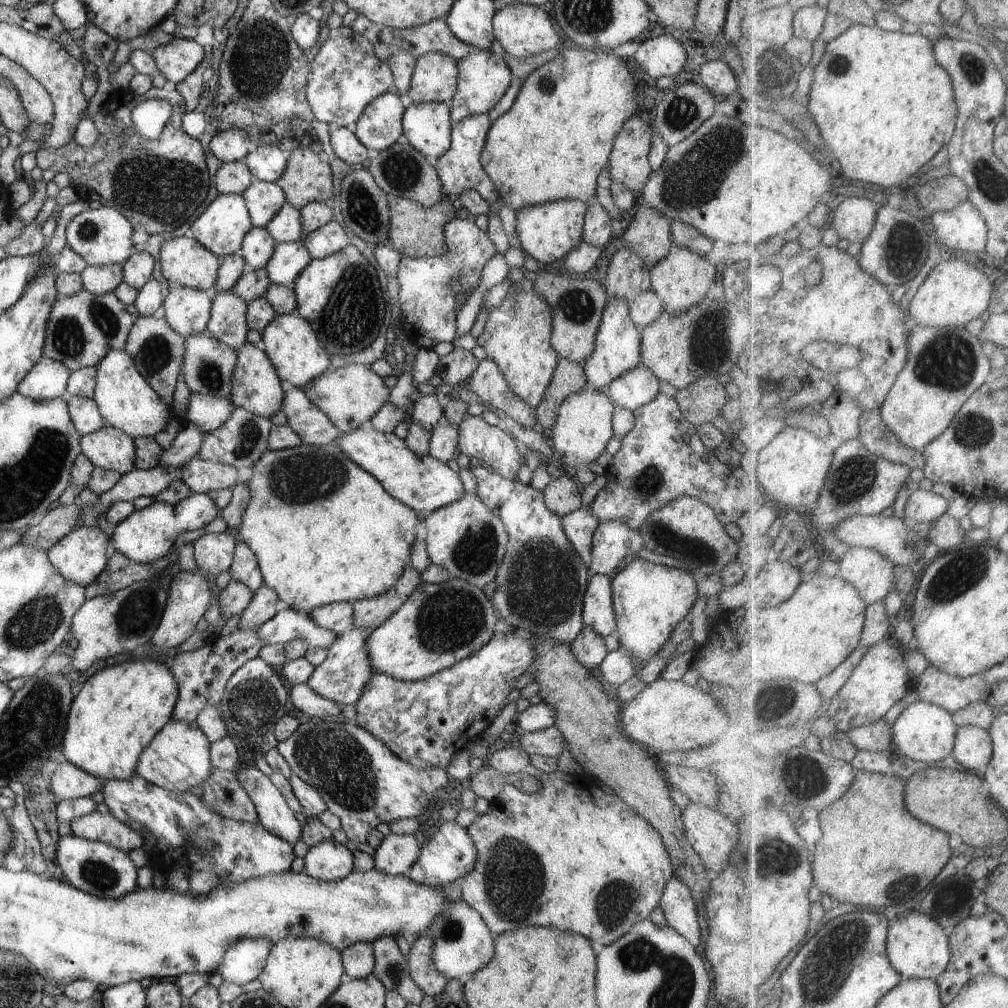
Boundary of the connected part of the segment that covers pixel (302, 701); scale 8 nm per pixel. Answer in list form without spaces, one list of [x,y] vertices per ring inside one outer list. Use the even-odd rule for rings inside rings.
[[[308,683],[296,684],[290,687],[290,704],[314,720],[328,719],[330,716],[338,716],[343,706],[322,698],[316,694]]]

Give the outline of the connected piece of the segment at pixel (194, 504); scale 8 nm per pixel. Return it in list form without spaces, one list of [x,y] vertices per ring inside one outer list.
[[[192,493],[177,504],[154,500],[148,507],[134,510],[128,518],[112,527],[112,549],[118,550],[132,562],[151,564],[166,556],[172,544],[179,543],[178,534],[205,528],[218,517],[219,508],[212,502],[212,498],[204,493]]]

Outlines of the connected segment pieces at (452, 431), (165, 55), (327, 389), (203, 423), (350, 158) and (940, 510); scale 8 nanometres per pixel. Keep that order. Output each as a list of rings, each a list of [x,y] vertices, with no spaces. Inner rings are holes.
[[[447,419],[438,422],[431,430],[429,454],[447,463],[458,456],[459,430]]]
[[[174,38],[170,43],[154,48],[152,56],[159,73],[178,84],[202,62],[204,48],[194,39]]]
[[[349,364],[312,378],[302,390],[343,434],[367,426],[372,416],[389,401],[391,389],[384,384],[384,377],[378,376],[369,366]]]
[[[190,393],[186,422],[196,424],[202,432],[212,432],[220,428],[234,410],[233,402],[228,399],[215,399],[203,394]]]
[[[348,127],[333,128],[330,143],[336,156],[344,160],[349,167],[362,164],[372,155]]]
[[[919,488],[911,493],[905,507],[906,517],[920,523],[934,523],[940,516],[948,513],[951,501],[936,492]]]

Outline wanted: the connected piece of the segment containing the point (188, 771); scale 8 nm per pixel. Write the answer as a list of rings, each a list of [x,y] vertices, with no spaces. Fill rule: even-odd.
[[[170,719],[140,754],[140,760],[136,764],[136,774],[146,782],[169,791],[189,791],[211,776],[213,766],[210,762],[210,746],[208,737],[195,722]]]

